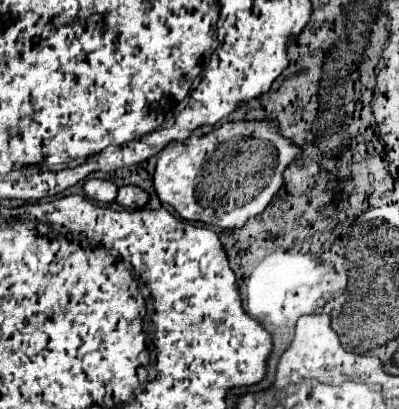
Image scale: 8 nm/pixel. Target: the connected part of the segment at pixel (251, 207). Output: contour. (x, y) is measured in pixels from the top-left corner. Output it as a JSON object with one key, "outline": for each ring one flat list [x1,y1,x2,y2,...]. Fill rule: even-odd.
{"outline":[[250,121,250,123,224,123,220,129,204,135,202,139,188,139,184,143,172,143,158,155,158,165,154,173,154,189,164,205,174,207,174,211,192,223,214,225,222,229,242,227,250,217,260,215,272,197,282,187,284,169,302,151,278,133,276,123]]}

